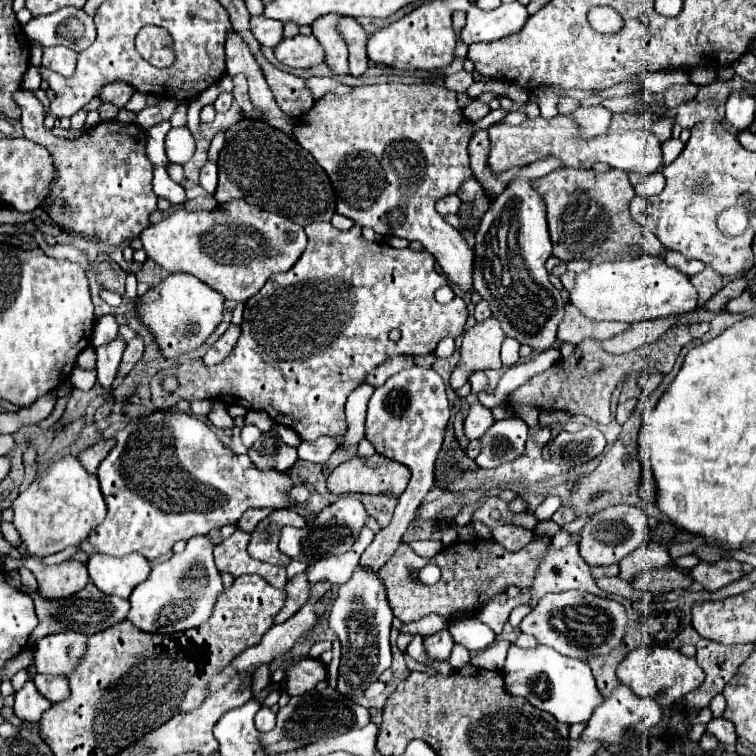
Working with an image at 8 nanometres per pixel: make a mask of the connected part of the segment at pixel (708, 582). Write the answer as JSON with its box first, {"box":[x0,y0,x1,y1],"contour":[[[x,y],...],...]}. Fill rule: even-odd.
{"box":[690,558,742,590],"contour":[[[720,558],[718,562],[698,562],[692,570],[690,576],[700,582],[706,590],[718,590],[742,576],[742,564],[736,560],[726,560]]]}

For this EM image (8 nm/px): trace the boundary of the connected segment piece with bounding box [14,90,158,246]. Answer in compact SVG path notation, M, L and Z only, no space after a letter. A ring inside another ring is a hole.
M18 90L14 98L16 98L18 106L22 106L24 136L28 140L42 144L54 160L56 178L50 186L50 194L40 204L46 210L46 214L52 218L52 222L56 226L62 226L64 230L84 236L86 240L104 242L108 246L118 246L126 240L138 238L140 232L150 226L150 214L156 212L156 200L158 200L158 196L152 190L154 164L150 162L150 158L146 154L146 132L138 124L110 120L110 122L96 124L94 128L90 128L86 134L82 134L76 140L58 138L52 134L50 128L44 126L46 112L44 112L42 102L34 96L34 92Z

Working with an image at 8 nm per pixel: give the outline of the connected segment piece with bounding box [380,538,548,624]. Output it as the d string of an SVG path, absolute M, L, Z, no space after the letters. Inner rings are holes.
M538 538L512 554L504 550L498 542L484 542L484 540L454 542L452 546L448 546L446 550L428 560L418 556L406 542L402 542L394 552L394 556L380 568L380 578L384 580L388 604L394 616L404 624L414 622L432 612L448 618L458 614L474 616L494 594L504 592L510 584L518 588L528 588L534 580L538 560L542 558L546 544L548 544L546 538L542 540ZM428 562L436 564L442 570L442 578L434 586L428 586L418 580L418 570Z

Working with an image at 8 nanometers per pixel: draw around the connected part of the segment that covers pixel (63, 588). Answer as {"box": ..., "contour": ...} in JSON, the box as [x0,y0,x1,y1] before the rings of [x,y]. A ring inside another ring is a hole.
{"box":[26,556,88,598],"contour":[[[30,556],[26,558],[26,568],[36,576],[38,590],[44,598],[68,598],[88,584],[88,570],[80,560],[46,566],[40,556]]]}

